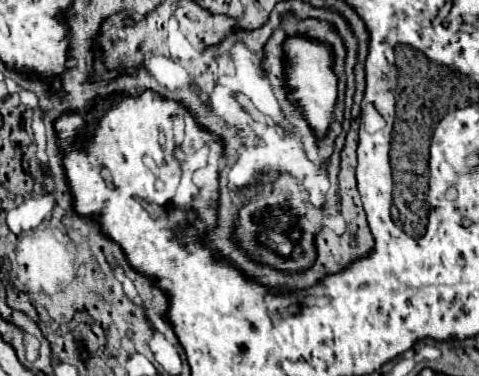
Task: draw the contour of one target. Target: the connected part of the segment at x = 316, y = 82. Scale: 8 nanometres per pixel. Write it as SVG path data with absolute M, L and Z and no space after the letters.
M303 37L287 39L285 51L287 51L287 65L289 65L287 87L291 89L289 99L295 101L297 109L307 119L313 133L317 137L323 137L333 119L333 105L337 99L337 77L331 71L331 51L327 45L313 43Z

